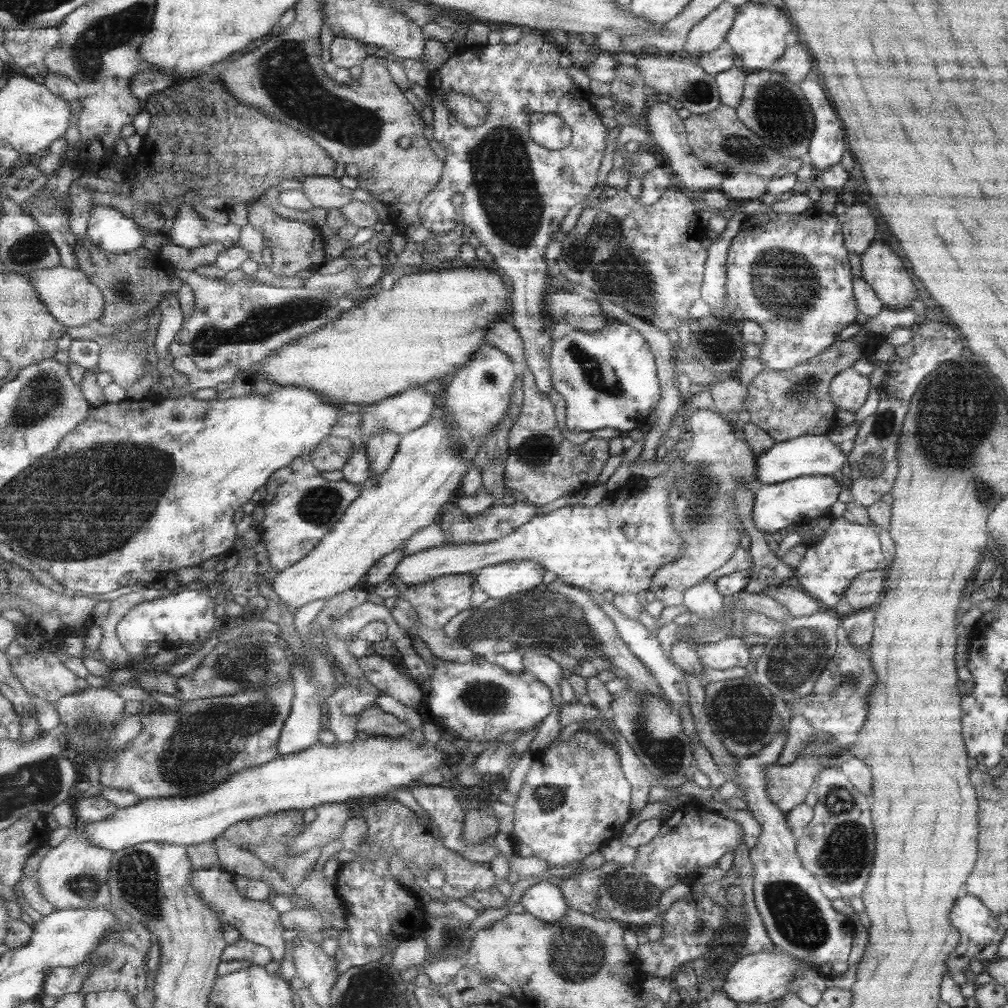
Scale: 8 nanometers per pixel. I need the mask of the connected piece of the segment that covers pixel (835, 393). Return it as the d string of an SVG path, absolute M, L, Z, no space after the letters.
M851 366L831 379L828 395L836 409L854 413L866 401L869 387L869 379Z

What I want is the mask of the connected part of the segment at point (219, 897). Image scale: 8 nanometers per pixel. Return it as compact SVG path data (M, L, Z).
M223 868L195 870L192 885L200 892L200 897L220 916L220 919L236 926L245 940L266 947L271 951L274 961L285 958L285 927L280 919L280 912L275 910L271 899L277 895L273 890L267 900L251 900L243 896L234 883L235 875Z

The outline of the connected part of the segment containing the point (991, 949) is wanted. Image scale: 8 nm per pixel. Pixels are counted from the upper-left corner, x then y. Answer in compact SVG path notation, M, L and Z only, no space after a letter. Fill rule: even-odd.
M961 893L954 900L948 919L951 926L957 931L957 935L959 935L959 942L957 942L955 950L945 958L945 965L951 980L960 986L963 983L965 984L964 971L966 968L970 968L971 959L978 960L982 965L996 959L999 944L1007 934L1007 929L999 924L997 918L984 907L984 904L978 898L964 893Z

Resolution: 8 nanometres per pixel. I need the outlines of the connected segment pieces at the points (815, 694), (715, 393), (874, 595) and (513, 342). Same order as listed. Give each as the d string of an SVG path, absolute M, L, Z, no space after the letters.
M841 626L835 631L836 651L828 660L824 669L815 679L812 691L796 699L788 701L788 706L794 708L817 733L832 736L841 747L847 747L857 740L856 732L865 720L865 702L867 693L875 682L868 659L868 648L855 650L847 640L847 634Z
M723 379L719 382L711 382L707 387L713 401L711 411L724 416L732 412L737 414L743 410L747 389L738 380Z
M884 570L860 572L847 585L843 592L843 603L847 603L850 612L869 609L884 592Z
M505 319L495 321L488 326L484 342L506 352L519 369L527 366L527 363L525 363L526 350L524 342L514 324L505 322Z

